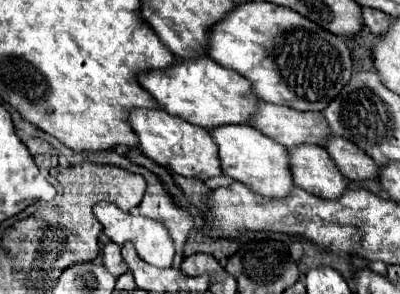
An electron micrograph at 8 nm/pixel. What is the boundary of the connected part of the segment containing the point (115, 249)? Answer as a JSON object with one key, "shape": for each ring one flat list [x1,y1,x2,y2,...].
{"shape":[[109,242,105,248,103,248,103,266,107,268,107,272,111,272,115,278,125,274,129,268,127,264,121,260,121,248,113,242]]}

